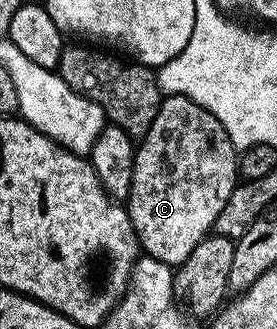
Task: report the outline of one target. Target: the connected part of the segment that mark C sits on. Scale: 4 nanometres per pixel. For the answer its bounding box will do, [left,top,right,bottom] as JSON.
[127,95,239,269]

